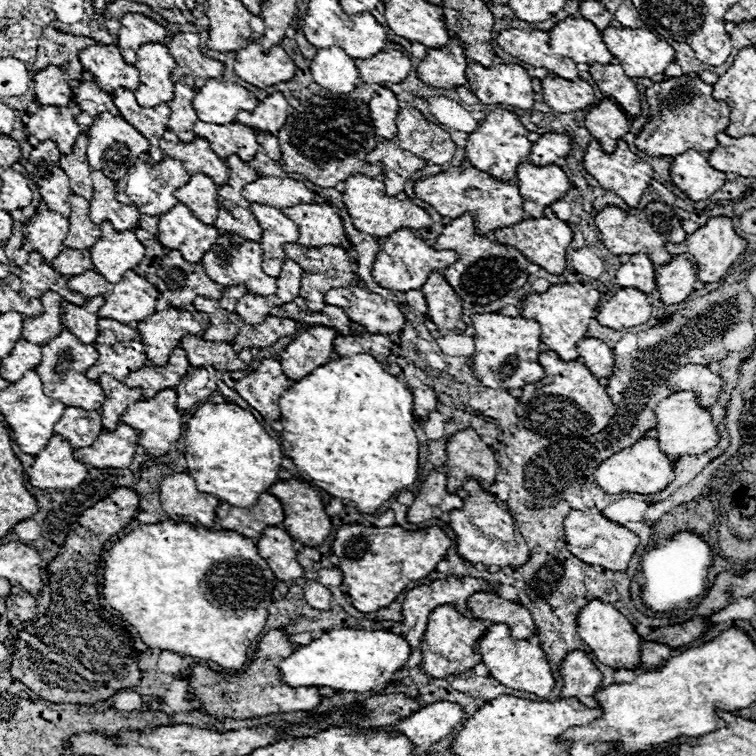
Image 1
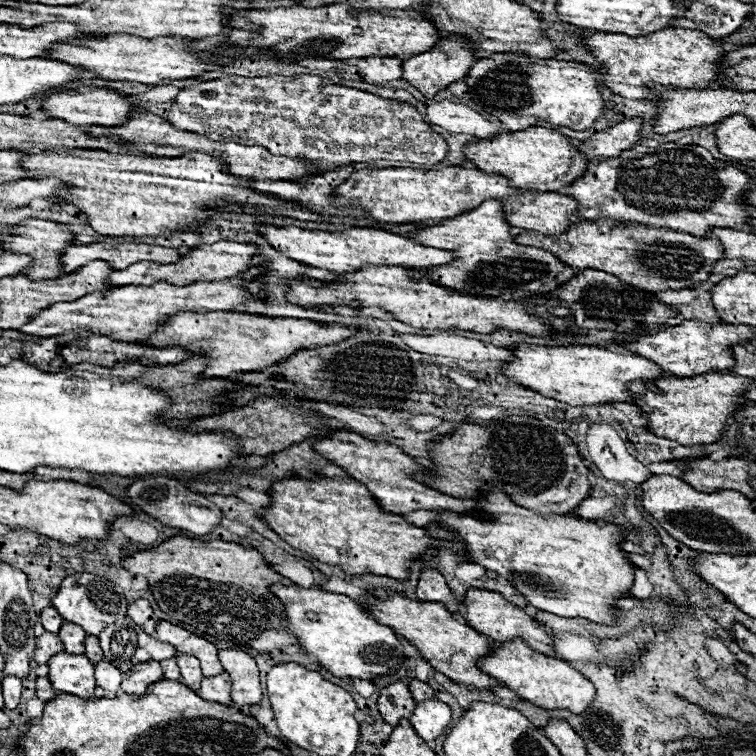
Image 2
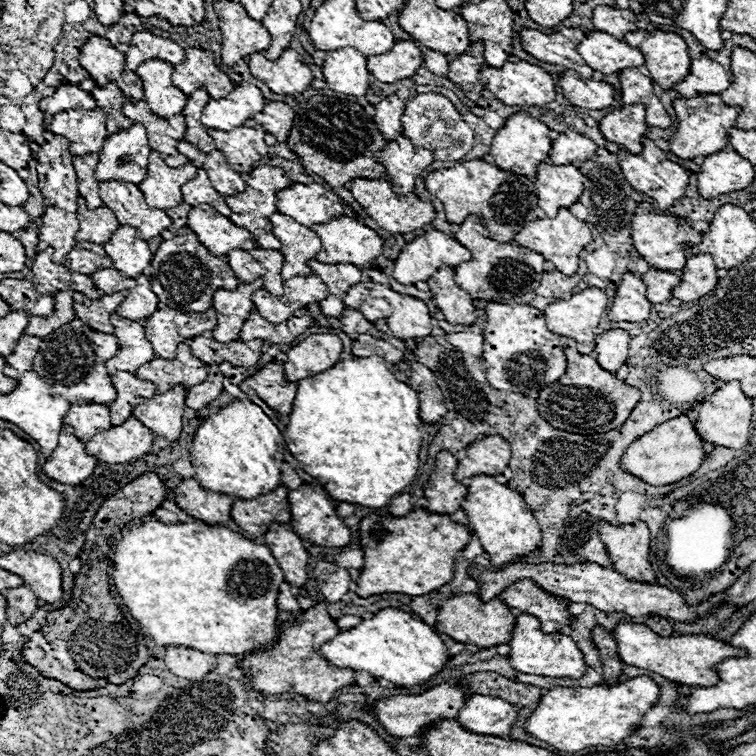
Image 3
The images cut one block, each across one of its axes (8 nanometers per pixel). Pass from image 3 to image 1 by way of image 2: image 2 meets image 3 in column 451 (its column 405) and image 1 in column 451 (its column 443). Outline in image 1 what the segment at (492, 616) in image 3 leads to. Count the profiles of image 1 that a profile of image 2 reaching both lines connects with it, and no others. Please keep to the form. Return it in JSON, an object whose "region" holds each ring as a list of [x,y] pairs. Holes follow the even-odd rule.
{"region":[[[452,604],[436,608],[428,618],[428,628],[426,628],[424,640],[420,644],[422,656],[424,656],[422,658],[424,672],[430,676],[436,676],[436,678],[444,678],[450,674],[472,670],[482,660],[482,656],[474,652],[474,644],[484,636],[486,630],[488,630],[488,626],[484,622],[480,622],[476,618],[466,618]]]}

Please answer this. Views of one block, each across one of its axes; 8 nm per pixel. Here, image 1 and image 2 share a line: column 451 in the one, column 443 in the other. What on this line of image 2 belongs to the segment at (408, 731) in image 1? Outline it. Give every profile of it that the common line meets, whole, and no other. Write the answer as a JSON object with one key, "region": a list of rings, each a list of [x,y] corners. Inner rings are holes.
{"region":[[[426,700],[416,704],[416,712],[410,718],[410,724],[426,742],[442,736],[452,722],[452,710],[440,700]]]}

